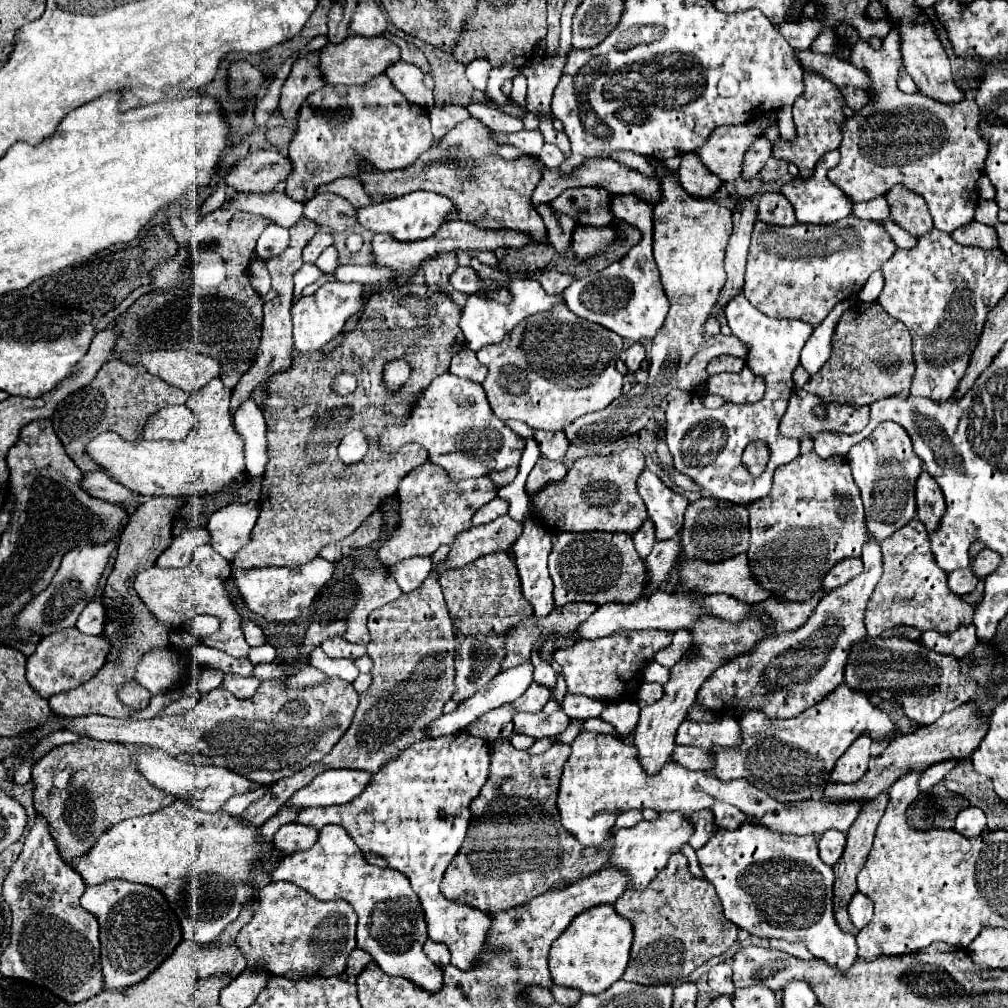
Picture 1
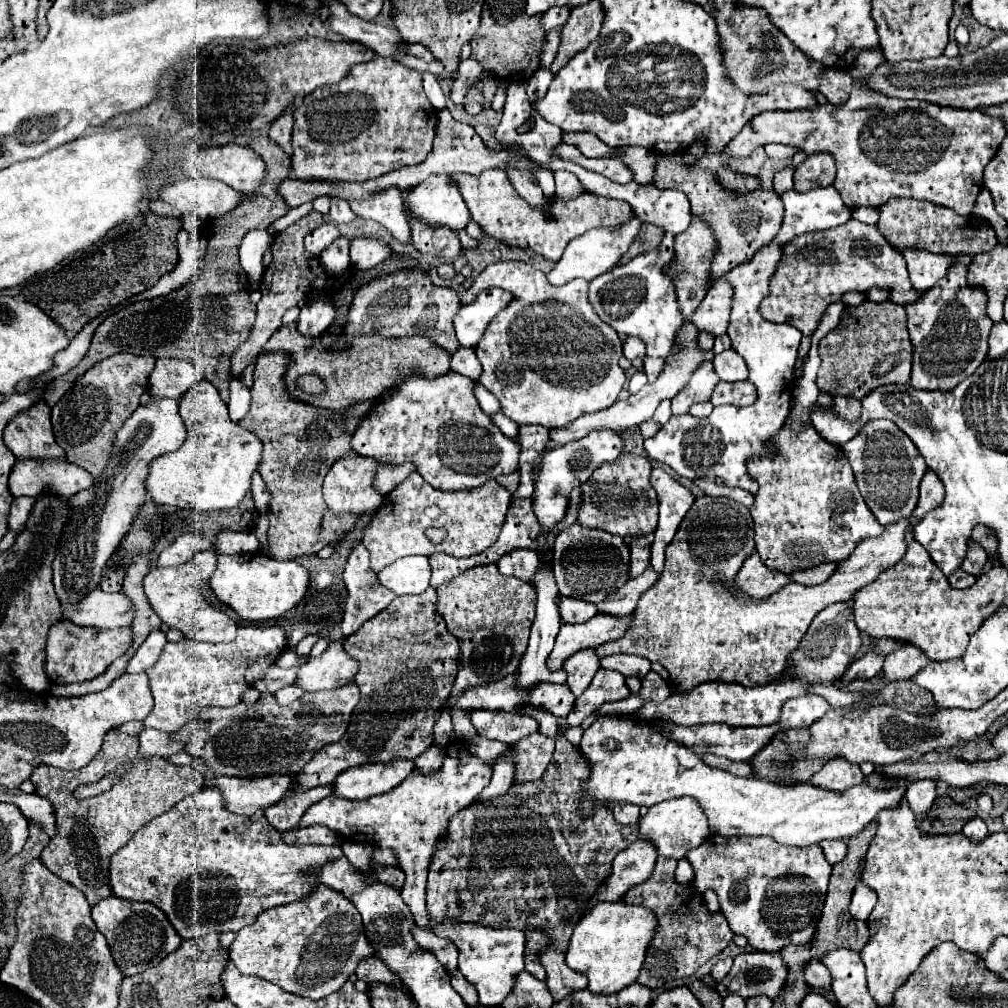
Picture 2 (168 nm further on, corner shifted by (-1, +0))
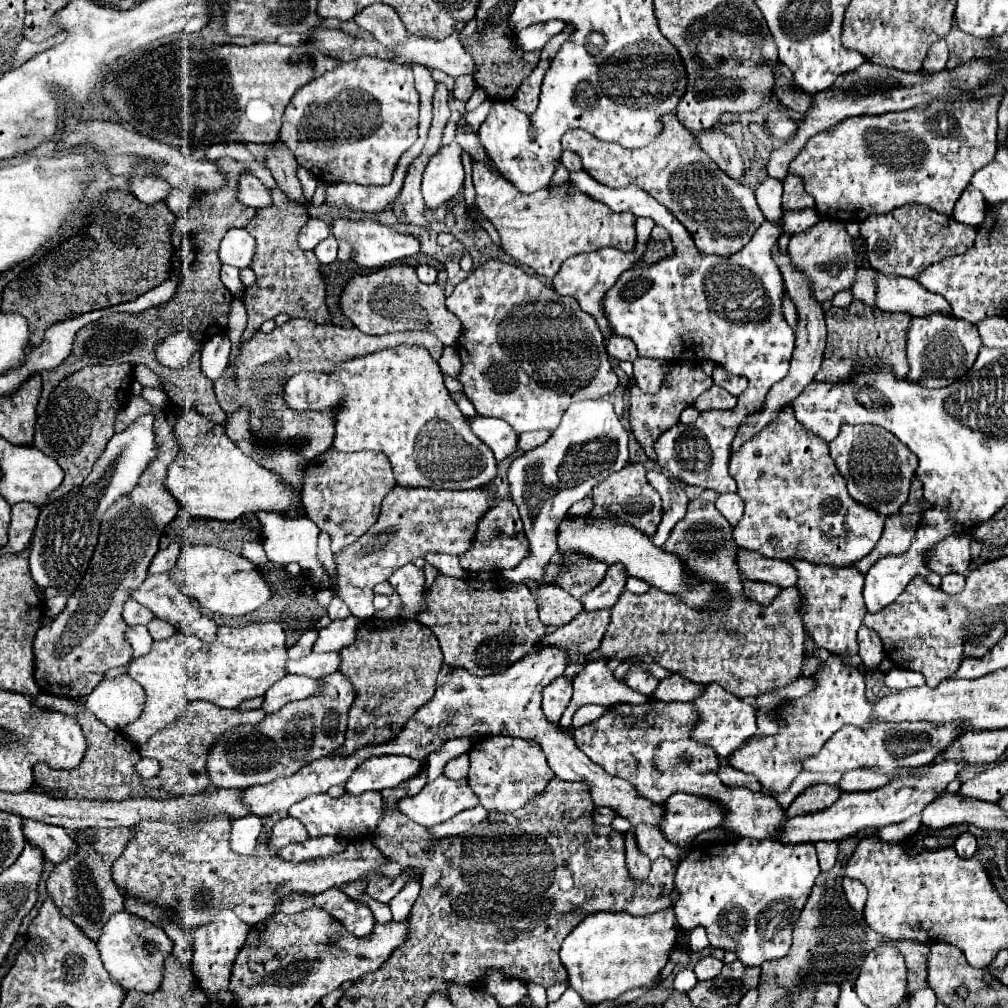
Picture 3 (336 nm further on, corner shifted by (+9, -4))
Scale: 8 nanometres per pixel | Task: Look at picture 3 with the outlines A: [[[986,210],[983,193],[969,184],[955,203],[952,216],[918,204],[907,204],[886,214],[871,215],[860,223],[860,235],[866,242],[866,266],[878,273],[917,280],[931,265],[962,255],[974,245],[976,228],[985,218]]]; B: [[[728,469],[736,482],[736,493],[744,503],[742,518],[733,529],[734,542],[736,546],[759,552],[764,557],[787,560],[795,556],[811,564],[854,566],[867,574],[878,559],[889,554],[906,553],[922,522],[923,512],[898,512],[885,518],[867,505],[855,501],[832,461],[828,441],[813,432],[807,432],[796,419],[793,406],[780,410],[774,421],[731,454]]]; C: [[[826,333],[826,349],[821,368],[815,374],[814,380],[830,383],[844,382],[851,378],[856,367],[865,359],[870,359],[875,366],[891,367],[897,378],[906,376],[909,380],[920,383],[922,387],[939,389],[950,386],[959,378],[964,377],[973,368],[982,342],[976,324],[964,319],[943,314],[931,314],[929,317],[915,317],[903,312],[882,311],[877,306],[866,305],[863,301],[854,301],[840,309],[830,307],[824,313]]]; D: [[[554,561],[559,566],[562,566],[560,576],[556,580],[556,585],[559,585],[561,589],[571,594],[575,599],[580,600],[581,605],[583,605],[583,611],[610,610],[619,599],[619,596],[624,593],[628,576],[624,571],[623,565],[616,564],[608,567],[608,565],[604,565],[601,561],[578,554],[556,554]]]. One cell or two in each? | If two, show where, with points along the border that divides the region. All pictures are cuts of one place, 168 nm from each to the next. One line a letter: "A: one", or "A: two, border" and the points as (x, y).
A: two, border (951, 216), (963, 222), (975, 228)
B: two, border (886, 518), (876, 545), (854, 565)
C: two, border (912, 318), (906, 338), (906, 359), (909, 366), (907, 376)
D: two, border (608, 567), (602, 579), (580, 600)

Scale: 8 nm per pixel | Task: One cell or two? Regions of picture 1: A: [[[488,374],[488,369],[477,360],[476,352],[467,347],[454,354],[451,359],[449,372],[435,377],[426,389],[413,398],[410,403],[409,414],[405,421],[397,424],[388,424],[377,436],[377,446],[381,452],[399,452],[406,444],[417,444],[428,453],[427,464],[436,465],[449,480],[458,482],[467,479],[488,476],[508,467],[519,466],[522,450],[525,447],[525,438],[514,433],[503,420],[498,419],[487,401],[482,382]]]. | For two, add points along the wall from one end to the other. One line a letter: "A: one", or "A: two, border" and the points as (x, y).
A: two, border (449, 372), (465, 378), (480, 383)

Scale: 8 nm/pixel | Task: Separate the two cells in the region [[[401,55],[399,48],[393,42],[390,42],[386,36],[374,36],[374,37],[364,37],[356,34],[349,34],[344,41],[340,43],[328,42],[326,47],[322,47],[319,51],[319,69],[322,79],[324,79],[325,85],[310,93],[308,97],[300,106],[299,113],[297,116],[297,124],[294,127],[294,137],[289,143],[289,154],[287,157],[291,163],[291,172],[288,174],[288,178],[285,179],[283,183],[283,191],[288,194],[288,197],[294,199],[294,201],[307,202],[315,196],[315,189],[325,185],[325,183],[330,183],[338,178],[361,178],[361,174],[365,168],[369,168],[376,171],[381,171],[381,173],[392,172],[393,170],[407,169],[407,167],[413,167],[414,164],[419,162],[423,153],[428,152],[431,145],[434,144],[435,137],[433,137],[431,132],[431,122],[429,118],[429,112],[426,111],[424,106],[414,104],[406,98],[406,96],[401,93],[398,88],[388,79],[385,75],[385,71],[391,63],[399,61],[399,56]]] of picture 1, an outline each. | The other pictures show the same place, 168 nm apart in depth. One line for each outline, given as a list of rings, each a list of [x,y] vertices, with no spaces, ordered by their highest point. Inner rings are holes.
[[[349,34],[340,43],[328,42],[319,51],[319,69],[322,79],[327,85],[355,86],[363,85],[374,77],[385,73],[391,63],[399,61],[399,48],[386,36],[364,37]]]
[[[385,73],[363,85],[323,85],[310,93],[300,106],[294,137],[289,143],[287,157],[291,172],[283,183],[283,191],[294,201],[307,202],[315,196],[315,189],[338,178],[361,178],[365,168],[381,173],[407,169],[419,162],[423,153],[434,144],[429,112],[424,106],[414,104],[401,93]]]

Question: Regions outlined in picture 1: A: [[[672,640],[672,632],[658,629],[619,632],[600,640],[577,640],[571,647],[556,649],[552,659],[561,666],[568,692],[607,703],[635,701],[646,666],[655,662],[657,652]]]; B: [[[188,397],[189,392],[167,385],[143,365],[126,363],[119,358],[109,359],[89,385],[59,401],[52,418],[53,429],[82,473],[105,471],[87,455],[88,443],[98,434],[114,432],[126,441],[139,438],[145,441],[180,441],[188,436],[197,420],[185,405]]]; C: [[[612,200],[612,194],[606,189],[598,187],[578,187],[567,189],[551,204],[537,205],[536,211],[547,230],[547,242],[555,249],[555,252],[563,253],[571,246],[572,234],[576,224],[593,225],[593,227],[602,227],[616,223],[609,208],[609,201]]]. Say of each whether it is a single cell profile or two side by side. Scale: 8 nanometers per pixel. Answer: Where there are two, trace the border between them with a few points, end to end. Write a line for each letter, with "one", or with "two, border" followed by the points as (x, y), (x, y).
A: one
B: two, border (184, 404), (173, 404), (158, 409), (143, 424), (141, 437)
C: two, border (551, 204), (554, 210), (567, 214), (576, 223)

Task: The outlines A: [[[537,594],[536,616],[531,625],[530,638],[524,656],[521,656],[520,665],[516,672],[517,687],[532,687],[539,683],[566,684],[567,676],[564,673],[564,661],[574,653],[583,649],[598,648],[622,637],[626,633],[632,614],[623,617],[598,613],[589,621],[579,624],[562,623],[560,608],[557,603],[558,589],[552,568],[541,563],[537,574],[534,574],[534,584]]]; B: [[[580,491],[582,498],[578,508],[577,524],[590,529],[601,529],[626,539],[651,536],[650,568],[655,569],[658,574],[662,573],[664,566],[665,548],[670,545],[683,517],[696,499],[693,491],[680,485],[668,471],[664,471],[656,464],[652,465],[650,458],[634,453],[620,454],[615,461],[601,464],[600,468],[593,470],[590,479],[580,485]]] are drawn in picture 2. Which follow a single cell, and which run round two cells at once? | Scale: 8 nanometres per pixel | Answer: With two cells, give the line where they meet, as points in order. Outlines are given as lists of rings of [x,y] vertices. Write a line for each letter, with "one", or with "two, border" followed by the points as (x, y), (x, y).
A: two, border (562, 623), (553, 641), (552, 648), (545, 658), (545, 664), (552, 671), (562, 669)
B: two, border (653, 465), (649, 474), (649, 482), (656, 495), (657, 521), (651, 535)

